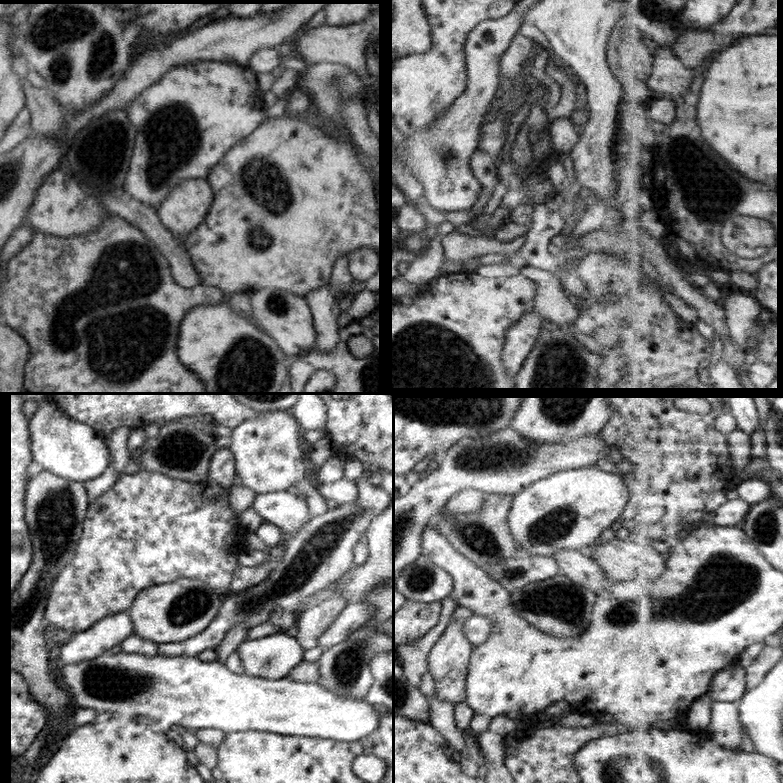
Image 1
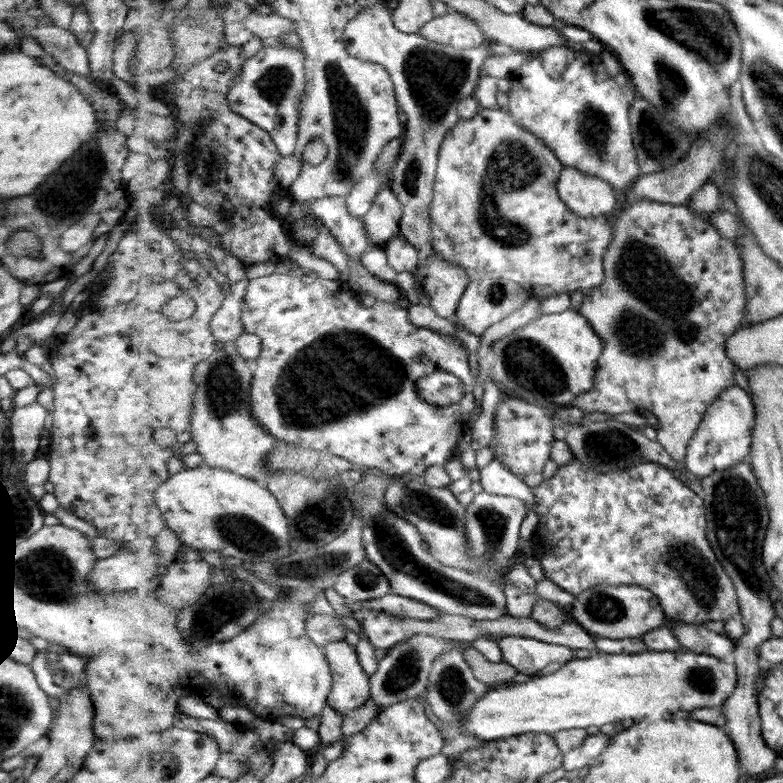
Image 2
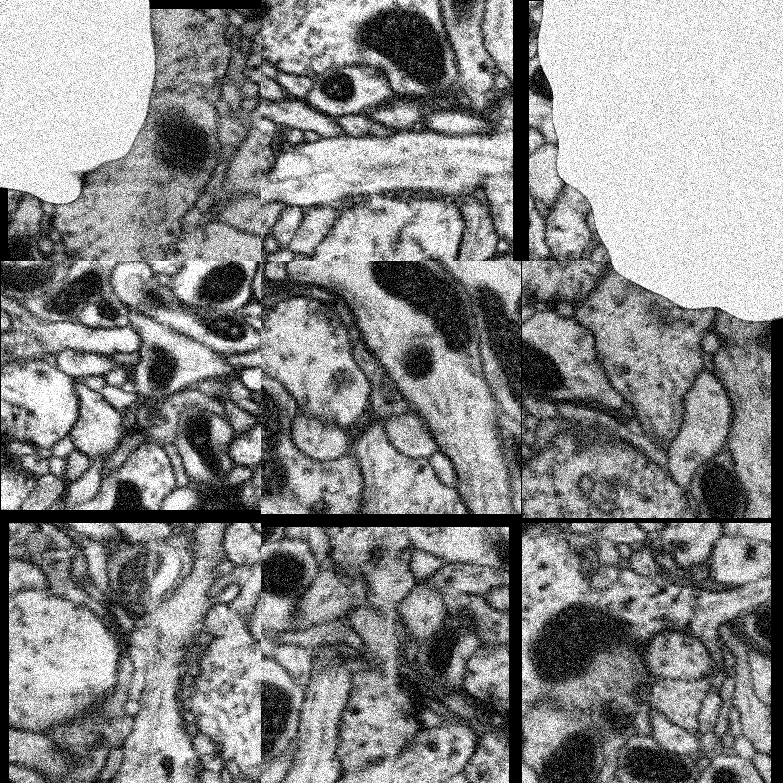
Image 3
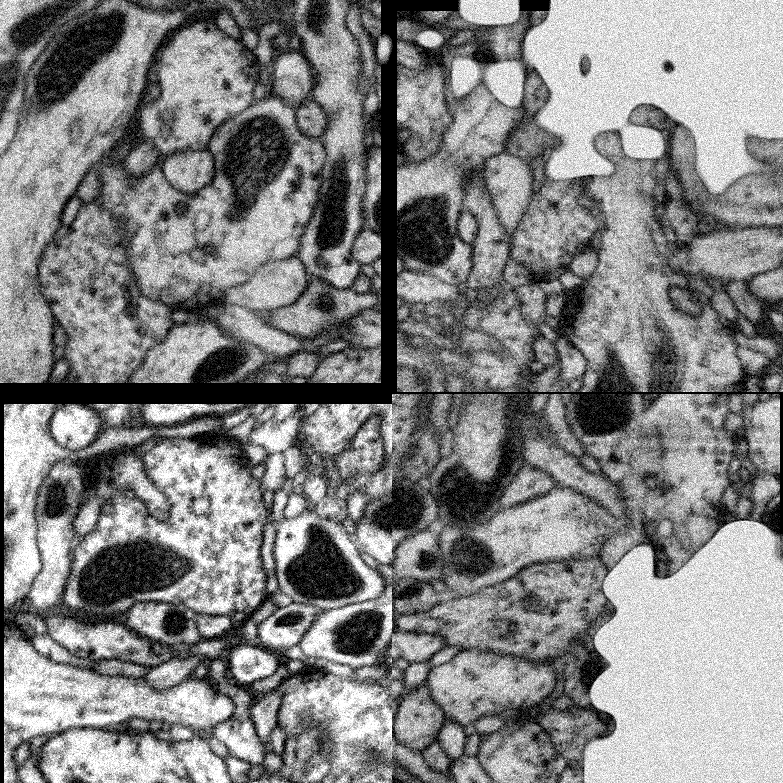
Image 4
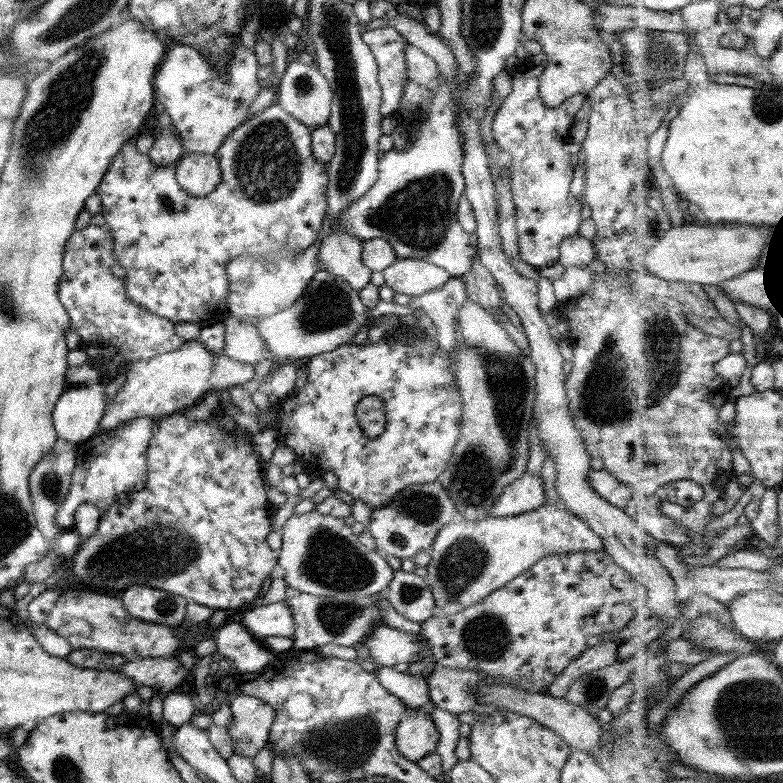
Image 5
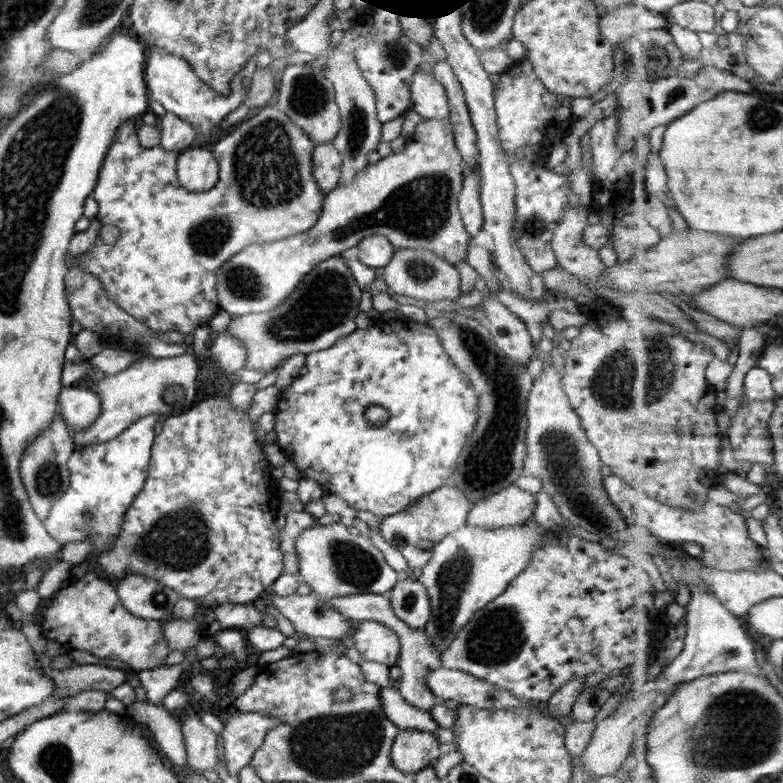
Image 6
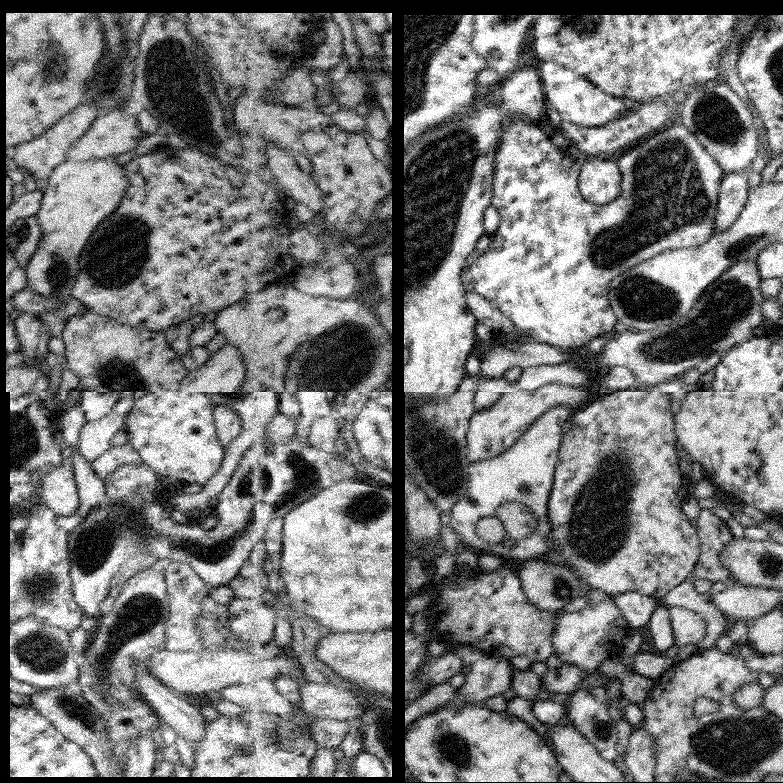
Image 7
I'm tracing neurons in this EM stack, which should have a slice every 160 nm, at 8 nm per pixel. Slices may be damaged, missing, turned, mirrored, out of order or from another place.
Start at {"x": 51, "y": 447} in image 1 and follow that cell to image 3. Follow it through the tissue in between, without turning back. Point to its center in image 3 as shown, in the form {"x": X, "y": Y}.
{"x": 707, "y": 409}

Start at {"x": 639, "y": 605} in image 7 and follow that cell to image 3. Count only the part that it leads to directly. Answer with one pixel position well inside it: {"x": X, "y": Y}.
{"x": 226, "y": 331}

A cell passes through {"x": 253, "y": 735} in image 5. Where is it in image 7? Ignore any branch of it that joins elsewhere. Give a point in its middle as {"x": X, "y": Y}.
{"x": 641, "y": 756}

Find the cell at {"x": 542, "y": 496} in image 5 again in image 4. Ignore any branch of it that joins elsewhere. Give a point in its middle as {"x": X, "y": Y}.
{"x": 529, "y": 483}

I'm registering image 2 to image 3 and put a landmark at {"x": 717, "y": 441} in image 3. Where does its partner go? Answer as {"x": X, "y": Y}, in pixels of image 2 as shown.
{"x": 729, "y": 446}

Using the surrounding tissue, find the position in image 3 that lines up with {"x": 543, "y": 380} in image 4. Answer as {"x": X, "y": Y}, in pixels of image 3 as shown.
{"x": 252, "y": 116}

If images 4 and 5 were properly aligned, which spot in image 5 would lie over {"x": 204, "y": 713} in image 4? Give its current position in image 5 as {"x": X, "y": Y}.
{"x": 200, "y": 701}

